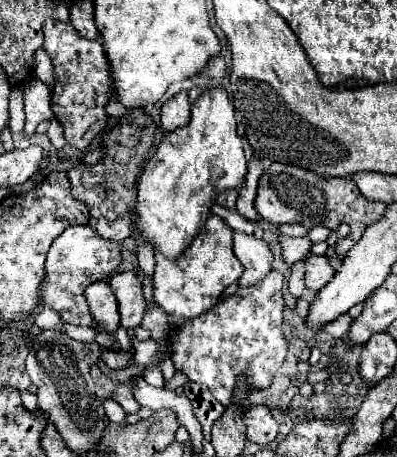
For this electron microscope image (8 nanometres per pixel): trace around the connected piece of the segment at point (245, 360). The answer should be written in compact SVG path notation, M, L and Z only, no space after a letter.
M271 271L257 285L237 289L205 315L187 321L177 335L169 335L167 351L173 357L175 369L185 371L189 381L209 387L213 397L223 405L231 403L235 377L241 373L247 375L247 383L253 389L269 387L271 377L287 355L287 343L281 331L283 281L285 277L279 271Z

